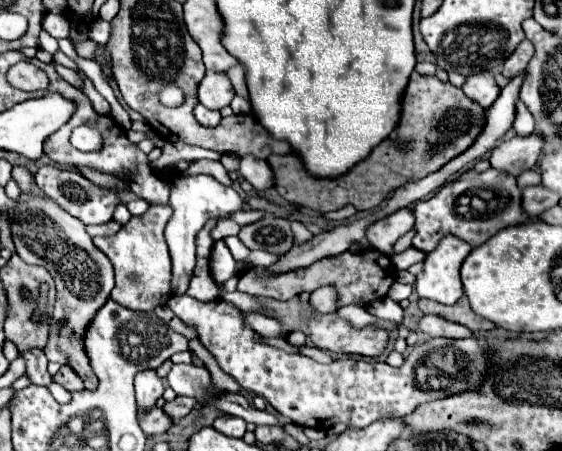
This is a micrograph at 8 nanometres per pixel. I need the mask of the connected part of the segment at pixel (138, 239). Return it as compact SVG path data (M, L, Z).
M150 206L146 214L132 216L130 222L120 228L118 234L108 238L94 238L94 244L110 258L114 266L116 286L110 298L120 306L140 312L152 312L162 302L164 294L170 294L170 254L162 234L170 216L170 206Z

